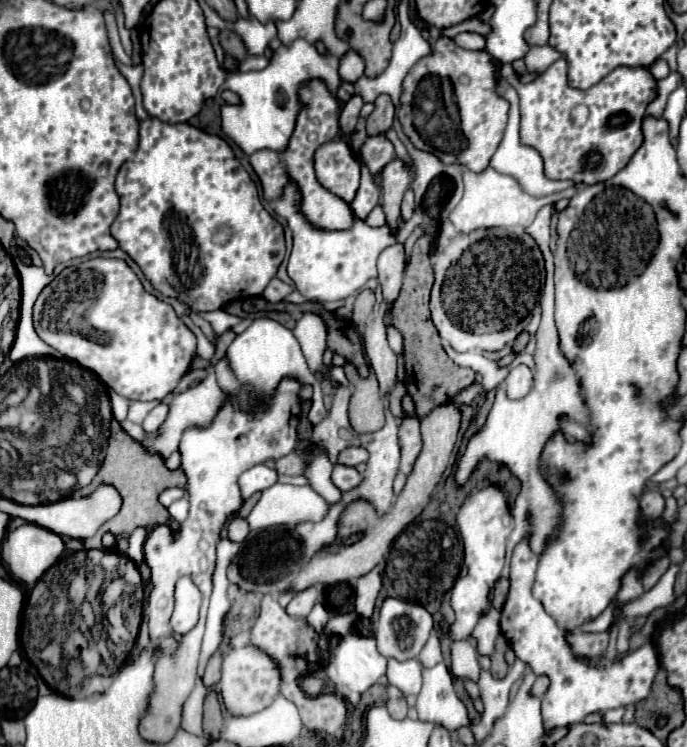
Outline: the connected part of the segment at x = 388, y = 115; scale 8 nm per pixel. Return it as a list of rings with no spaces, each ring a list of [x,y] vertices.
[[[387,95],[375,99],[375,109],[367,117],[367,135],[383,135],[393,123],[393,103]]]

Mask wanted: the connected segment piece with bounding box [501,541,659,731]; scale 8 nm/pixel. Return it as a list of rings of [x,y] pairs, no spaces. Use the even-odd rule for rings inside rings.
[[[521,541],[515,547],[511,559],[511,591],[501,611],[501,633],[507,637],[515,655],[529,663],[535,673],[545,673],[551,683],[547,693],[541,699],[543,711],[543,727],[551,731],[555,727],[567,727],[573,723],[581,723],[589,713],[603,713],[607,709],[625,707],[637,701],[643,701],[649,691],[653,677],[659,669],[659,653],[655,645],[647,643],[627,657],[619,659],[617,665],[607,667],[589,667],[577,655],[571,653],[567,645],[567,631],[563,631],[551,615],[545,613],[543,605],[531,595],[531,585],[535,581],[537,555],[529,549],[527,541]]]

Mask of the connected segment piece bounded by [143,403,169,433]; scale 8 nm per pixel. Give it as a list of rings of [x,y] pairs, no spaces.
[[[159,403],[159,405],[145,417],[145,421],[143,421],[143,431],[145,431],[145,433],[155,431],[155,429],[163,423],[163,419],[167,417],[167,411],[169,411],[167,403]]]

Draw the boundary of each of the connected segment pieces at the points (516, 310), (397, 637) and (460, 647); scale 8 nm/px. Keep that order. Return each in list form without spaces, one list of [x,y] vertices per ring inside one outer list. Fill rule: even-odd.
[[[479,229],[469,235],[461,235],[449,243],[445,253],[435,261],[435,285],[431,289],[431,317],[443,341],[447,341],[455,351],[499,351],[507,343],[515,341],[531,321],[531,313],[537,307],[539,295],[545,283],[545,261],[535,239],[529,233],[521,235],[501,235],[493,229]],[[457,329],[475,339],[457,339]]]
[[[387,597],[381,605],[379,621],[377,621],[377,629],[375,629],[379,653],[385,657],[393,657],[397,661],[413,659],[419,655],[421,647],[427,643],[431,629],[433,629],[433,617],[425,607],[421,607],[417,603],[407,603],[407,601],[395,599],[395,597]]]
[[[467,639],[451,643],[451,673],[459,679],[479,679],[477,653]]]

